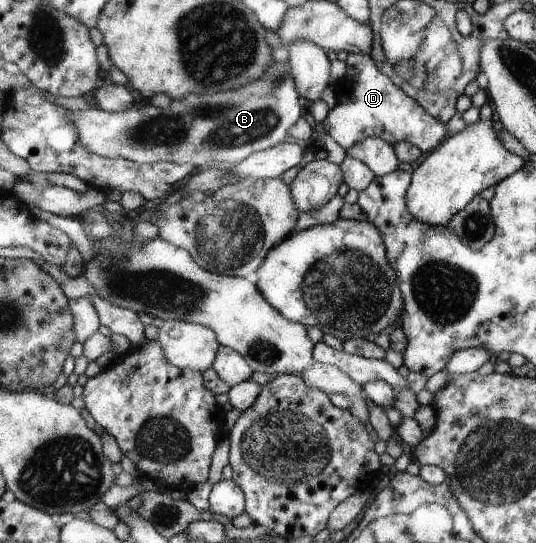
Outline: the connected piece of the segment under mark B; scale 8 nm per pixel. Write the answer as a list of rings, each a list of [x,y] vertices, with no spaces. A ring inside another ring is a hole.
[[[277,61],[267,69],[265,75],[248,89],[226,91],[218,95],[192,95],[182,101],[172,100],[169,107],[157,108],[146,105],[140,109],[107,112],[100,108],[72,110],[73,126],[79,134],[79,140],[85,148],[108,160],[130,160],[139,164],[151,164],[167,161],[175,164],[190,163],[201,169],[215,167],[230,167],[232,163],[241,162],[253,153],[271,148],[284,142],[288,129],[302,117],[302,105],[298,103],[298,93],[290,77],[290,62]]]

